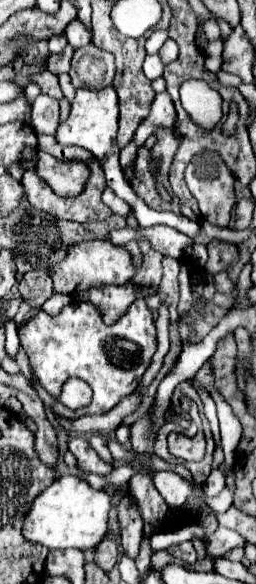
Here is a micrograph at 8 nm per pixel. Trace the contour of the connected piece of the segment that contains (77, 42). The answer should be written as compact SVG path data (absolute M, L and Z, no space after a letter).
M74 20L74 22L66 28L66 38L68 38L68 44L70 44L74 50L90 44L90 36L88 36L86 28L84 28L78 20Z

